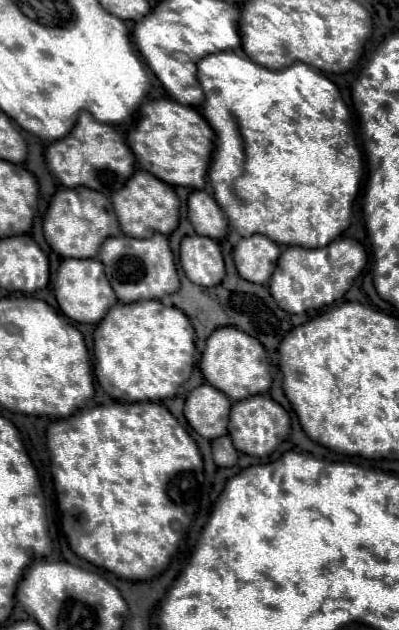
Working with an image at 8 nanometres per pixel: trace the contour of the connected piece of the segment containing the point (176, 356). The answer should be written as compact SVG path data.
M140 300L132 304L114 304L94 332L96 378L100 386L114 398L126 402L166 400L176 396L178 386L190 378L194 354L194 326L190 318L176 306L164 306L160 300Z

